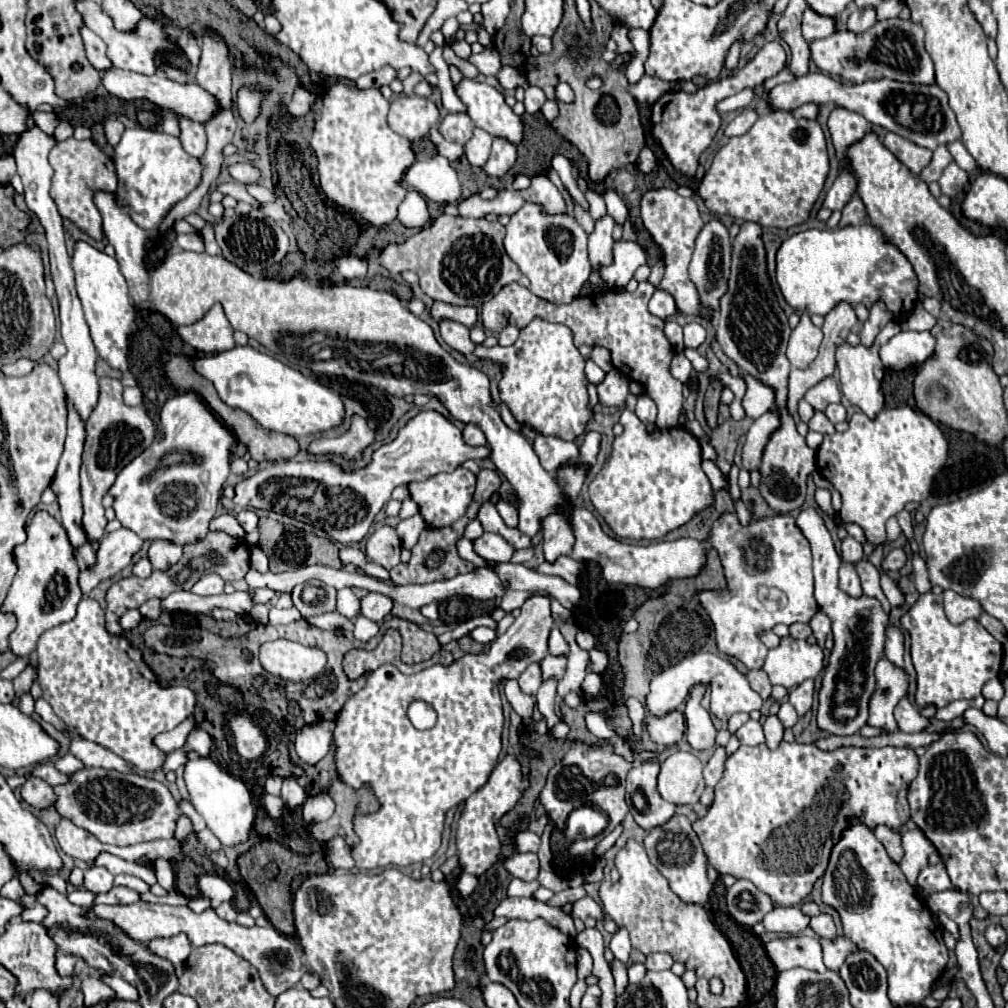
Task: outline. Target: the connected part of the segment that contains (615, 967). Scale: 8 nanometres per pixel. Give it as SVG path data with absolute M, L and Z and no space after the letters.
M613 959L609 965L611 965L613 979L615 979L615 991L617 991L617 996L620 996L627 987L627 965L619 959Z

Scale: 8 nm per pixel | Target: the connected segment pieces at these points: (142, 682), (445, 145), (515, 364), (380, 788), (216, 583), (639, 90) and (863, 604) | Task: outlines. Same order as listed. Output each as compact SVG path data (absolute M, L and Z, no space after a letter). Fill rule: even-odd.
M81 599L75 619L45 631L37 643L39 655L39 685L43 699L53 707L55 715L63 719L83 739L111 749L143 773L151 773L163 765L165 755L153 747L153 737L171 731L183 723L195 707L195 695L189 687L161 687L155 673L145 665L141 651L131 647L125 637L109 635L105 629L103 609L95 599Z
M433 127L433 129L429 131L429 139L437 145L437 151L439 151L443 157L447 157L449 161L455 161L455 159L459 159L459 157L463 155L463 147L461 147L459 143L445 141L445 139L441 137L441 133L437 131L437 127Z
M533 319L525 329L521 329L515 345L497 345L493 349L477 345L475 355L505 363L499 391L501 401L509 407L517 423L531 425L543 435L559 435L567 441L585 433L585 423L591 417L591 409L587 409L587 377L583 373L585 359L573 345L569 327Z
M533 595L521 607L521 615L515 619L515 623L491 643L489 653L467 653L447 667L431 665L415 675L403 675L393 665L381 665L369 675L365 689L355 693L343 705L335 727L337 773L353 789L369 787L381 805L375 813L354 816L353 827L359 837L359 845L353 847L353 859L359 869L371 871L387 865L407 867L431 859L439 851L447 811L463 803L487 783L499 757L503 731L499 681L517 679L527 665L539 663L547 655L547 637L551 627L553 619L549 599ZM415 699L421 699L439 711L437 725L433 729L417 731L407 719L407 707Z
M213 573L213 575L205 575L203 579L199 579L195 583L195 587L191 589L191 593L195 593L195 595L217 595L217 593L223 593L223 585L225 585L225 581Z
M643 75L643 79L637 85L631 85L629 91L639 103L655 103L667 89L673 89L673 83Z
M815 509L801 511L797 517L797 525L801 527L813 549L815 599L819 611L823 611L831 619L835 641L819 689L817 725L827 733L845 733L845 729L861 729L867 723L869 699L875 693L875 665L879 663L879 657L883 657L887 641L887 613L875 597L851 597L839 589L839 555L835 551L827 527L823 525L823 519Z

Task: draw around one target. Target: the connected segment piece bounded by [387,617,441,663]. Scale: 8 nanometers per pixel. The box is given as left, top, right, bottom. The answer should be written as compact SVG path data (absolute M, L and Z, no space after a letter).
M387 617L387 627L397 627L403 637L403 663L421 663L425 659L431 659L433 653L441 649L437 637L433 633L423 631L413 621L407 621L403 617Z

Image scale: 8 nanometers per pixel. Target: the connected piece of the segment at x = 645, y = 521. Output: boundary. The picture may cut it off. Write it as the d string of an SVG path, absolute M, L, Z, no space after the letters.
M629 409L621 413L619 423L625 431L615 437L611 455L589 483L593 507L617 537L661 539L713 503L711 483L701 471L701 447L685 427L647 433L645 425Z

